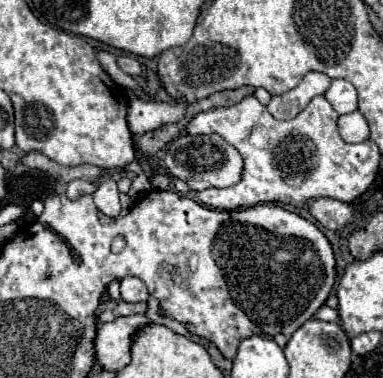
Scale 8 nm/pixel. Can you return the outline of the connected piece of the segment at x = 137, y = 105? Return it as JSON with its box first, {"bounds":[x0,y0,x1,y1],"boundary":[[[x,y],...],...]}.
{"bounds":[128,100,180,134],"boundary":[[[132,100],[128,106],[128,126],[132,134],[146,134],[162,124],[180,120],[180,100],[174,104],[162,104],[154,100]]]}

